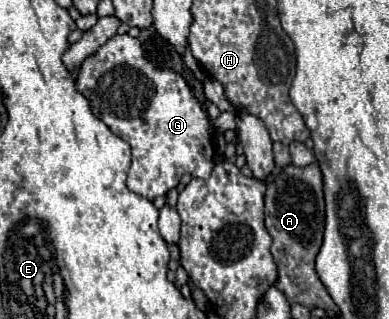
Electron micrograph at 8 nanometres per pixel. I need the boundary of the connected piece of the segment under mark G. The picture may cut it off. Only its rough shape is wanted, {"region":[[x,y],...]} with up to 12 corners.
{"region":[[138,38],[84,60],[76,88],[132,146],[128,188],[166,196],[214,168],[210,120]]}

